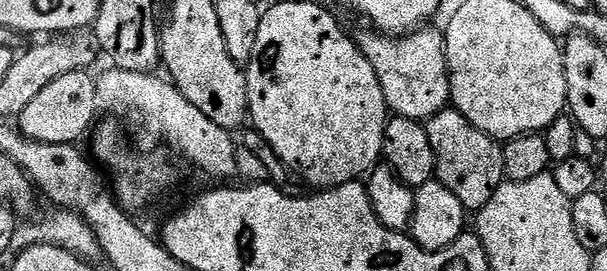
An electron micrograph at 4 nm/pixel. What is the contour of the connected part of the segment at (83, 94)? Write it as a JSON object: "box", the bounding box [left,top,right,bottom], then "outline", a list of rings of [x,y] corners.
{"box":[18,71,98,145],"outline":[[[81,71],[62,75],[58,79],[54,79],[54,83],[50,83],[50,87],[45,87],[20,112],[18,128],[31,141],[54,143],[55,145],[76,145],[79,137],[84,132],[87,134],[93,128],[94,122],[97,120],[96,113],[98,114],[96,82],[91,72]]]}

